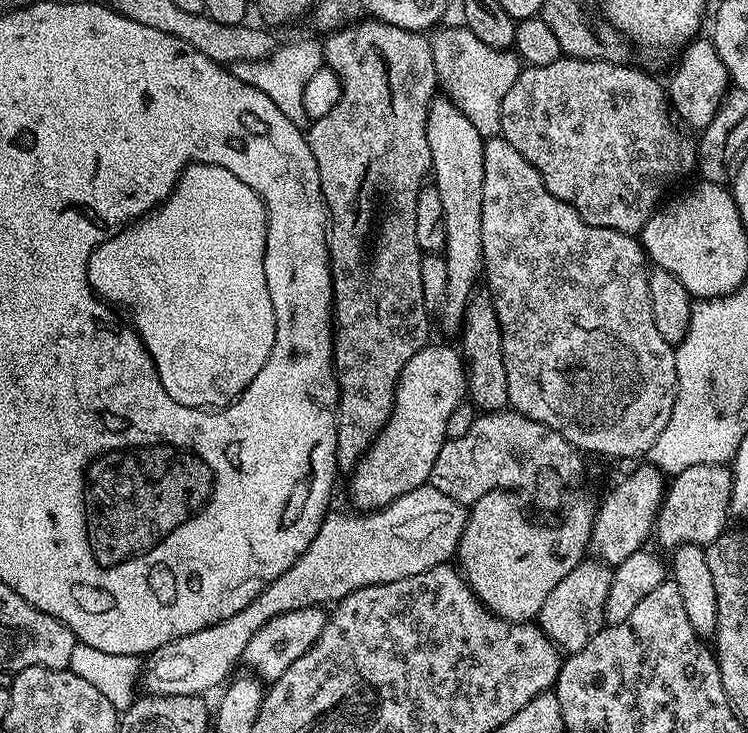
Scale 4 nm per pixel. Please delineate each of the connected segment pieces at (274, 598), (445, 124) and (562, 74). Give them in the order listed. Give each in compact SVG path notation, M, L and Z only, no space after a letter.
M431 486L410 490L385 508L353 513L329 511L314 541L294 566L279 575L250 605L214 626L174 638L147 653L142 664L143 691L153 696L200 696L211 688L219 689L229 679L234 664L243 659L246 643L270 618L326 602L334 604L354 589L396 582L449 563L455 557L467 520L465 505Z
M437 95L428 107L426 142L432 159L431 179L442 201L443 230L446 234L443 257L446 262L446 294L438 305L440 324L452 332L464 323L464 311L477 289L477 280L484 270L482 254L482 186L484 185L484 141L479 131L466 118L454 101Z
M561 58L546 66L521 67L514 86L511 86L506 93L506 98L502 101L500 135L506 142L510 142L510 146L514 146L514 150L518 150L518 154L522 154L522 158L526 158L526 162L530 162L530 166L538 170L538 174L542 174L542 182L546 190L550 190L554 198L569 204L590 226L638 234L644 229L652 213L657 211L661 201L665 199L664 191L667 190L668 183L696 168L696 144L688 141L672 125L673 117L670 115L670 108L666 103L666 90L661 81L659 84L654 77L647 76L636 68L628 67L627 63L611 64L609 60L573 60L571 58Z

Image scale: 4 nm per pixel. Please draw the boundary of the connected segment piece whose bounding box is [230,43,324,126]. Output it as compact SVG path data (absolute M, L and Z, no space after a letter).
M281 43L268 59L234 62L231 64L230 70L242 82L254 86L254 90L262 90L262 94L266 94L266 98L270 98L270 102L274 102L274 106L278 106L278 110L282 110L282 114L286 114L286 118L290 118L290 122L304 126L309 123L304 109L306 82L310 82L310 78L314 78L314 74L323 64L324 50L319 43Z

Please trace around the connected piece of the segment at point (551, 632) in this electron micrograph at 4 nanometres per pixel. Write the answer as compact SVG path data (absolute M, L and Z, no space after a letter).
M585 558L578 566L574 566L574 570L570 570L570 574L566 574L566 578L562 578L562 582L558 582L558 586L554 586L554 590L550 590L546 602L542 602L538 626L544 631L551 644L560 649L561 653L571 654L582 650L582 646L590 642L592 635L605 627L604 607L606 606L606 594L610 592L611 581L612 568L609 565L595 558Z

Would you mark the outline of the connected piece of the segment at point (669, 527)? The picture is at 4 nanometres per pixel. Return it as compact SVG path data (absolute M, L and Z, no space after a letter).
M703 464L690 466L690 470L682 470L671 477L667 485L664 501L660 504L660 512L656 516L654 540L667 550L683 548L686 544L707 546L713 544L726 531L727 520L730 520L732 507L732 470L728 464Z

